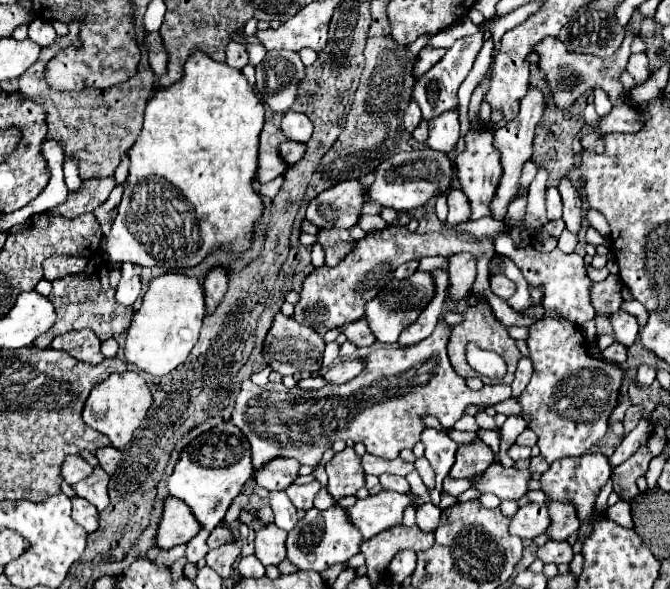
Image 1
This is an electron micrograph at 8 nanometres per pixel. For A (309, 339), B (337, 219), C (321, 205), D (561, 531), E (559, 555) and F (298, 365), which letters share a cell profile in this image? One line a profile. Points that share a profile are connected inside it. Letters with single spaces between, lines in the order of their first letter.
A F
B C
D
E

